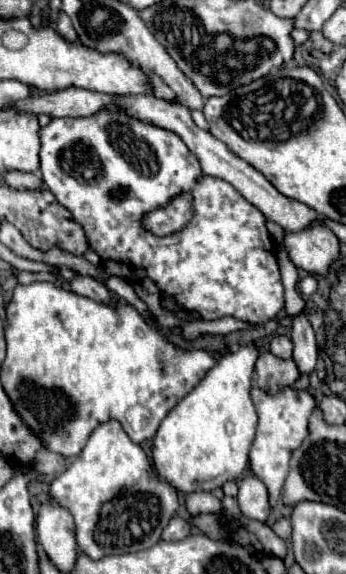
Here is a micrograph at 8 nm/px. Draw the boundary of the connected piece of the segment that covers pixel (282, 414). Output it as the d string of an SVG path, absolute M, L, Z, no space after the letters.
M258 387L252 389L252 401L258 411L258 429L256 439L250 449L250 467L254 475L264 481L268 493L270 493L270 505L276 507L280 501L280 493L284 487L284 479L288 475L288 461L294 449L302 445L302 441L308 437L308 419L314 411L314 397L308 391L296 391L296 389L284 389L280 395L268 395L260 391Z

